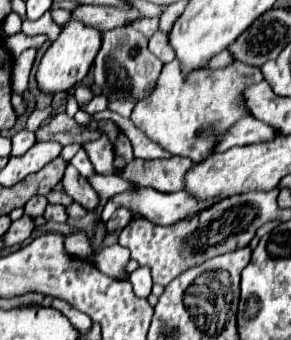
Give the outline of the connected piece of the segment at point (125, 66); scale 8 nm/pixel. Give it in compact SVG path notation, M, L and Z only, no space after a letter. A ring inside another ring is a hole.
M116 27L112 31L102 33L102 45L98 57L94 59L94 83L102 89L102 95L112 101L140 101L148 99L148 95L155 88L162 71L160 63L148 51L148 39L132 27Z

